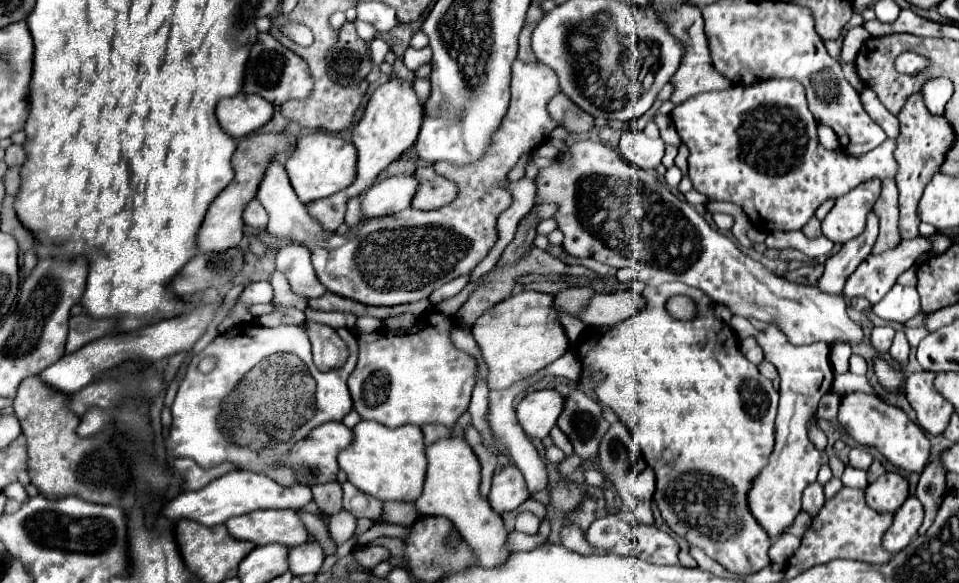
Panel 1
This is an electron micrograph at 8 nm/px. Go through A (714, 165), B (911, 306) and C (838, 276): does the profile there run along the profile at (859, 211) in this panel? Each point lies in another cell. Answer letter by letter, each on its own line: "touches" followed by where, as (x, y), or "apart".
A: touches (857, 185)
B: apart
C: touches (860, 232)

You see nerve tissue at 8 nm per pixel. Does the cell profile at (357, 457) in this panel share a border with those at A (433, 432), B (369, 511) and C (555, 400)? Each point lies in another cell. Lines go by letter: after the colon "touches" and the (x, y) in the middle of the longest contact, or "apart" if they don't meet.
A: touches (423, 436)
B: touches (363, 491)
C: apart

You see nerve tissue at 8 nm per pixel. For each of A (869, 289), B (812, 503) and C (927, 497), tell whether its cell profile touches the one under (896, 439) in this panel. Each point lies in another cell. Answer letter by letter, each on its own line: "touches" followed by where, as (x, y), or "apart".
A: apart
B: apart
C: touches (924, 468)

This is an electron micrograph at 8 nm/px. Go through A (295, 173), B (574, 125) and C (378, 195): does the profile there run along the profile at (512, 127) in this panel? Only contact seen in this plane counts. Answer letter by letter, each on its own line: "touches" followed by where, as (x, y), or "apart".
A: touches (293, 187)
B: touches (549, 113)
C: touches (389, 214)

